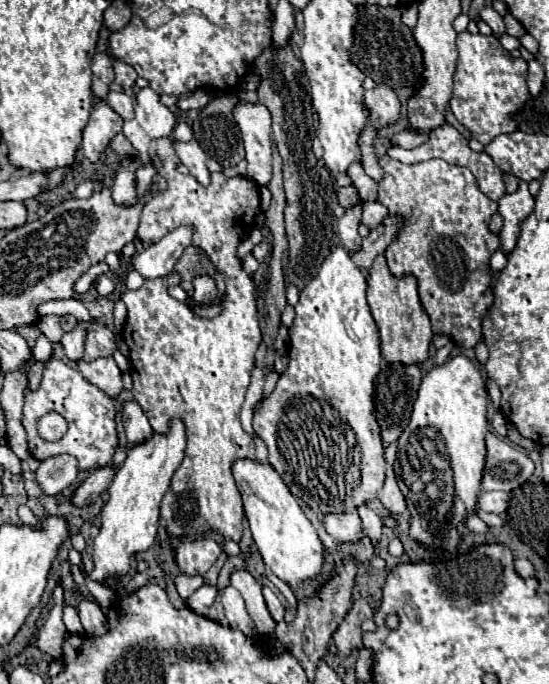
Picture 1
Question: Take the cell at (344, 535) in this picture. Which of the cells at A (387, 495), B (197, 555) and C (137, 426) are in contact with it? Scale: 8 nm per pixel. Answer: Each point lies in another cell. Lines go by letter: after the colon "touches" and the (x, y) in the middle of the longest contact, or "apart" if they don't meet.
A: apart
B: apart
C: apart

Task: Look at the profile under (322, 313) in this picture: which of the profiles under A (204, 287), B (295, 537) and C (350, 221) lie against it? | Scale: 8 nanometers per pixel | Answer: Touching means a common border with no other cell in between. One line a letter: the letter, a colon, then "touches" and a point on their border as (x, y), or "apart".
A: apart
B: touches (284, 482)
C: touches (343, 246)

